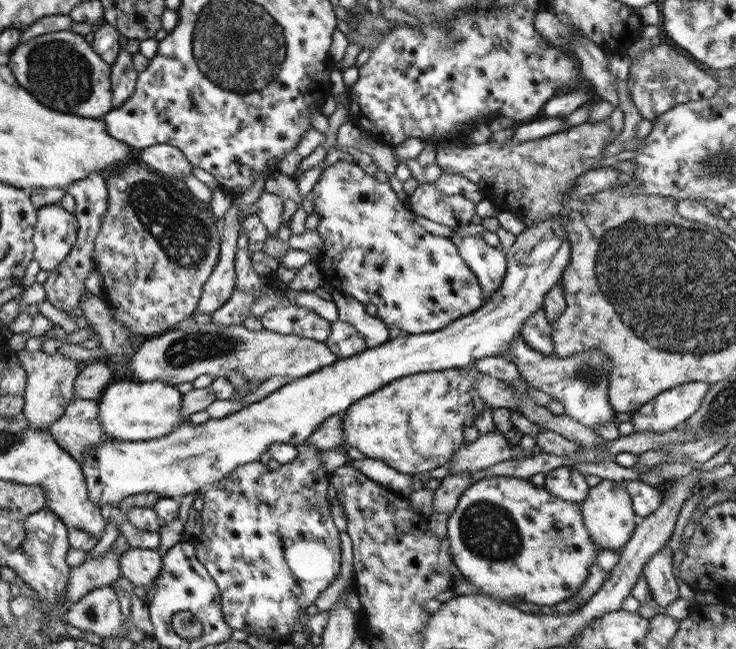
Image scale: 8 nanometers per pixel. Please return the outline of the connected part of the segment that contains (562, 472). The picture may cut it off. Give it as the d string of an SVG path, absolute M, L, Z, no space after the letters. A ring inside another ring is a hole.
M560 466L544 473L542 487L554 497L579 504L588 492L585 477L574 466Z

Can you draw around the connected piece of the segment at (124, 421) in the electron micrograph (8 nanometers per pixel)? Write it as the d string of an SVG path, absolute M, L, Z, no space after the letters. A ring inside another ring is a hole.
M129 379L112 381L99 394L96 401L98 421L104 436L114 441L138 442L161 438L185 420L181 412L182 395L176 386L169 383Z

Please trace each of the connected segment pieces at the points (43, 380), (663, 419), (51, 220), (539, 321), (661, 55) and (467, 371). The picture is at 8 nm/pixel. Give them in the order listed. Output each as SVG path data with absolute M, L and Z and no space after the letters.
M21 349L15 352L20 367L25 371L26 383L22 399L23 416L29 426L34 428L48 428L48 426L59 418L68 402L71 399L71 386L78 370L83 363L67 359L55 351L54 354L47 354L43 351L27 351Z
M706 382L683 383L669 390L664 390L651 402L638 406L631 411L628 421L637 432L665 432L667 429L679 426L690 414L693 414L702 396L705 396L708 386Z
M59 204L46 205L36 210L36 222L32 236L32 246L34 247L32 259L38 262L40 270L48 273L63 262L75 244L78 228L74 214L65 211Z
M540 309L523 323L520 337L531 350L540 352L543 356L555 356L550 339L550 325Z
M665 41L651 49L645 49L641 57L630 63L628 72L633 77L630 99L640 116L649 121L677 104L712 97L720 85L719 80L709 77L685 56L671 49Z
M471 365L461 369L417 372L380 386L375 392L367 394L367 398L354 402L343 412L344 446L353 446L367 458L377 458L397 472L409 476L425 476L429 470L449 462L453 453L465 442L463 428L472 426L476 417L482 412L493 410L477 394L472 385L476 374L480 374L479 369Z

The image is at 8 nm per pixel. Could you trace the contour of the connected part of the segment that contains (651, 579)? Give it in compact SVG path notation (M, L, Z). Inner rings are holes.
M664 546L643 565L642 577L652 599L663 608L678 598L676 579L671 571L671 551Z

